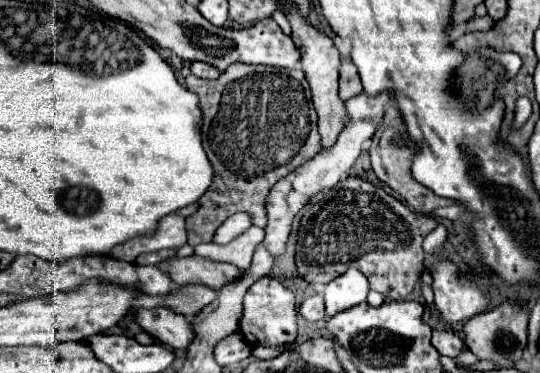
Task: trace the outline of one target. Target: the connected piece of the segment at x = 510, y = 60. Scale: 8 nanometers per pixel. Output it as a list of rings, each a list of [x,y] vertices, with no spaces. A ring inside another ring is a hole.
[[[485,49],[485,51],[481,51],[481,53],[497,59],[497,61],[507,69],[507,75],[505,75],[507,79],[513,77],[513,75],[519,71],[519,67],[521,67],[521,57],[519,57],[517,53],[495,53],[493,49]]]

